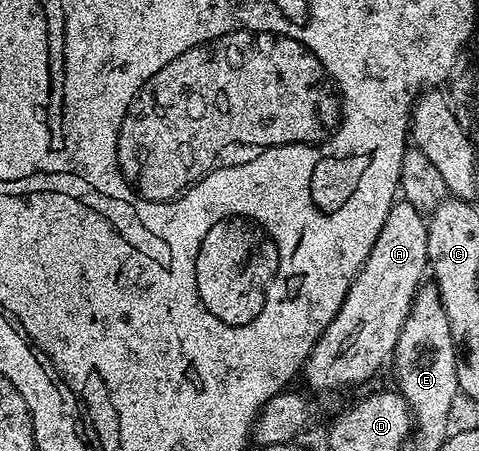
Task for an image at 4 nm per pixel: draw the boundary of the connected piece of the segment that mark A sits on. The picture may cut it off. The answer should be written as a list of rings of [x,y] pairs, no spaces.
[[[404,200],[396,201],[395,205],[390,208],[389,217],[386,218],[380,234],[374,240],[369,258],[359,269],[357,278],[351,281],[341,310],[319,336],[313,350],[310,351],[309,358],[306,359],[301,378],[311,389],[317,392],[329,392],[345,386],[361,384],[386,361],[387,363],[390,361],[394,355],[397,338],[400,337],[401,326],[408,317],[415,294],[424,279],[429,264],[427,256],[428,230],[424,215],[411,203]]]

